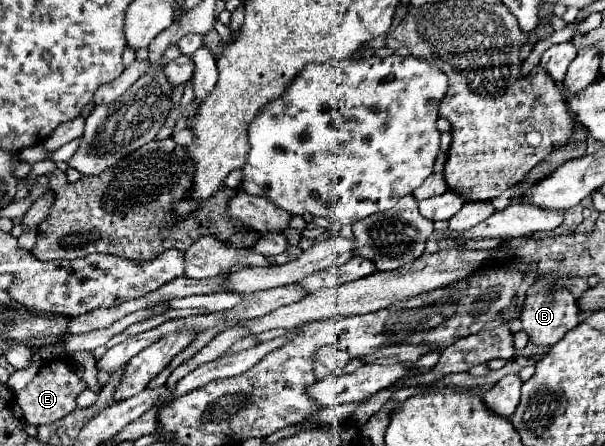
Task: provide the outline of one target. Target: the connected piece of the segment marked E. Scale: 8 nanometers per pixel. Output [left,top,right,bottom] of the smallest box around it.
[17,360,85,424]

